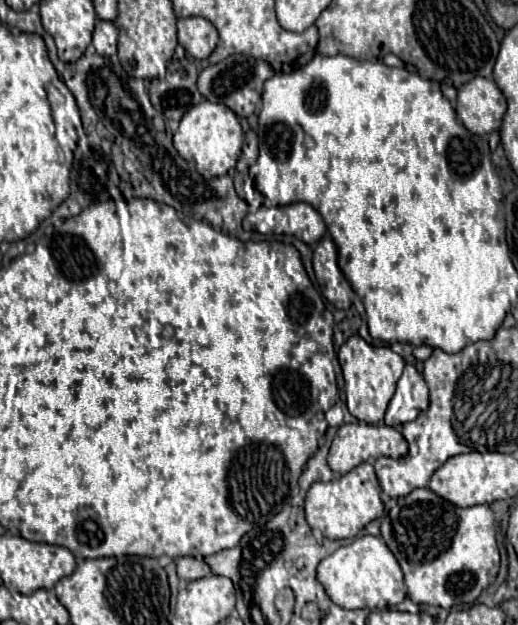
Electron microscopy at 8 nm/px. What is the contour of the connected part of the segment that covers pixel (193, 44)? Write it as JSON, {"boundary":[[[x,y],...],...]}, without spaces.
{"boundary":[[[200,16],[180,18],[178,20],[178,44],[184,46],[184,50],[192,58],[202,60],[202,58],[208,58],[210,52],[216,48],[218,32],[208,20]]]}

